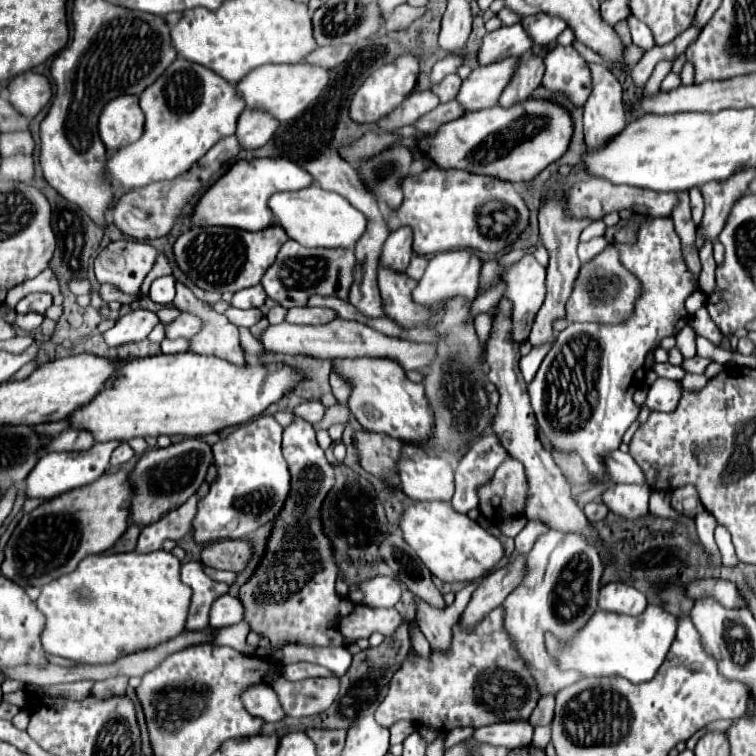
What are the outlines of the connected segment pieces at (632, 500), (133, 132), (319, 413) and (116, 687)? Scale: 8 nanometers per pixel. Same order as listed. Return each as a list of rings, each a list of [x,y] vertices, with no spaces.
[[[614,485],[606,493],[602,493],[602,501],[610,507],[610,511],[624,515],[628,519],[636,519],[648,513],[650,489],[648,485]]]
[[[122,95],[112,99],[104,107],[98,131],[106,149],[114,153],[114,149],[138,141],[138,137],[142,137],[142,125],[144,125],[144,113],[138,105],[138,97]]]
[[[306,401],[294,409],[294,415],[300,415],[310,423],[318,423],[324,417],[324,411],[326,407],[320,401]]]
[[[114,677],[114,679],[106,679],[102,683],[96,683],[90,691],[90,697],[94,699],[110,699],[110,697],[122,697],[126,691],[126,677]]]

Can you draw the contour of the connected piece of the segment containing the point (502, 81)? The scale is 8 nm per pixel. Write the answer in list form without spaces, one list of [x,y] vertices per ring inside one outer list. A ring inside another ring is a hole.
[[[518,57],[502,59],[486,67],[476,67],[462,83],[456,99],[464,105],[466,111],[472,111],[474,107],[498,105],[502,89],[510,83],[510,77],[514,77],[514,65],[518,65]]]

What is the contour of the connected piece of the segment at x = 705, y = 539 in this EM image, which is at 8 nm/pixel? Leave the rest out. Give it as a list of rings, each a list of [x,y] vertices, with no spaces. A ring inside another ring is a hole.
[[[704,511],[704,513],[700,513],[694,521],[696,521],[698,537],[700,537],[700,541],[704,543],[706,551],[708,551],[708,555],[710,555],[710,563],[712,563],[714,569],[718,569],[718,567],[720,567],[720,551],[718,551],[718,547],[716,547],[716,543],[714,543],[716,519],[714,519],[708,511]]]

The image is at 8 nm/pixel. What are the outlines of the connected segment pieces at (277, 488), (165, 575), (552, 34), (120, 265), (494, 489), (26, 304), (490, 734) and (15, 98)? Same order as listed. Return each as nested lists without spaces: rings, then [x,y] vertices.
[[[262,415],[250,423],[240,425],[226,439],[220,439],[216,445],[212,445],[218,475],[212,481],[208,495],[204,495],[198,501],[198,511],[192,521],[196,545],[208,545],[222,539],[242,539],[248,533],[256,531],[258,527],[274,521],[274,517],[280,513],[282,505],[286,503],[286,493],[290,493],[290,471],[282,457],[280,441],[282,441],[282,427],[278,425],[278,421],[274,417]]]
[[[164,549],[146,553],[146,555],[140,555],[140,553],[134,553],[134,551],[132,553],[116,553],[116,555],[88,555],[84,561],[80,561],[80,565],[76,567],[76,571],[72,571],[68,575],[62,575],[60,579],[48,583],[42,589],[42,593],[40,593],[38,601],[36,601],[38,609],[46,615],[46,629],[42,633],[44,651],[50,653],[50,655],[72,659],[74,663],[112,663],[114,659],[118,659],[118,655],[122,657],[122,655],[130,655],[134,651],[156,647],[160,643],[164,643],[164,641],[170,641],[172,637],[180,635],[186,629],[186,617],[188,617],[190,597],[192,597],[192,589],[180,581],[180,561],[172,553],[168,553]]]
[[[536,13],[534,17],[522,19],[522,25],[526,25],[526,31],[530,33],[534,45],[546,47],[556,41],[556,37],[566,29],[566,23],[560,17],[550,17],[546,13]]]
[[[112,241],[94,261],[94,273],[100,283],[112,283],[124,293],[136,295],[146,273],[156,261],[156,249],[140,241]]]
[[[508,459],[494,473],[492,481],[478,489],[478,509],[482,517],[500,523],[508,517],[520,517],[526,501],[526,473],[520,461]]]
[[[30,293],[30,295],[26,295],[26,297],[16,305],[16,311],[18,311],[18,313],[30,313],[30,311],[34,311],[34,313],[44,315],[52,304],[52,295],[48,295],[48,293]]]
[[[528,719],[526,721],[502,721],[498,725],[486,725],[482,729],[476,729],[474,739],[480,743],[514,749],[514,747],[530,745],[532,733],[534,733],[534,727]]]
[[[22,73],[8,83],[10,103],[26,117],[36,117],[52,99],[50,81],[40,73]]]

